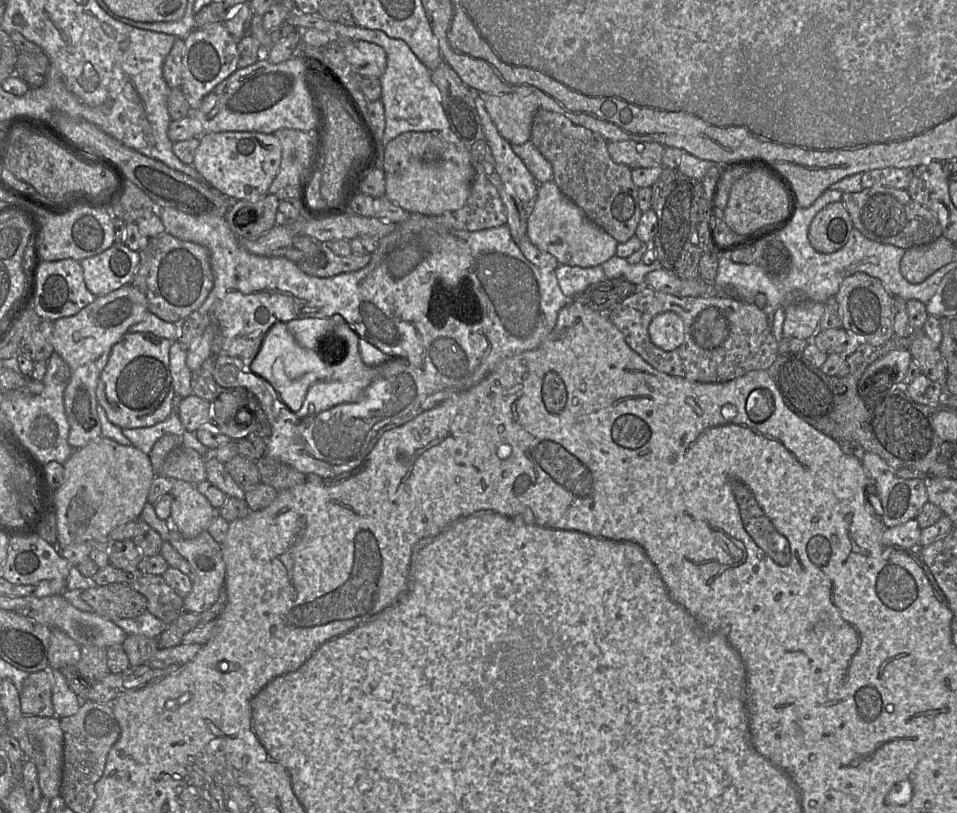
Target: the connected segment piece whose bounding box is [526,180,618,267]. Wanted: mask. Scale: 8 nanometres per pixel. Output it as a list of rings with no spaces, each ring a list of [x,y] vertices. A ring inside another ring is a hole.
[[[553,180],[538,184],[537,195],[527,217],[526,237],[541,252],[554,256],[559,264],[578,267],[603,264],[616,255],[618,244],[566,197]]]

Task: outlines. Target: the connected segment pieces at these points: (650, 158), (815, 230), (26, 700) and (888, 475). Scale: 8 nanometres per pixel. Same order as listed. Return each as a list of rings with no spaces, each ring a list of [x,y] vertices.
[[[632,139],[622,141],[609,141],[607,149],[610,158],[630,169],[638,167],[660,166],[665,147],[657,142],[635,141]]]
[[[842,201],[828,204],[818,212],[809,228],[809,242],[820,253],[833,253],[844,247],[854,226]]]
[[[50,669],[29,673],[19,691],[23,715],[52,717],[52,685]]]
[[[865,452],[861,463],[870,479],[867,499],[886,527],[900,525],[917,517],[928,501],[924,480],[898,477],[880,456],[871,452]]]

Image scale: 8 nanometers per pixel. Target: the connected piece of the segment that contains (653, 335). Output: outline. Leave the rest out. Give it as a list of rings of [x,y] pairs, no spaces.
[[[666,311],[652,319],[648,334],[657,347],[665,351],[674,350],[684,342],[684,322],[677,313]]]

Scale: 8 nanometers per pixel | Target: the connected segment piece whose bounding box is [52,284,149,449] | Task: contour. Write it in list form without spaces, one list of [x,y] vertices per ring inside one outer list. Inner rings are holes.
[[[127,284],[107,295],[96,297],[91,304],[77,314],[54,321],[53,350],[62,357],[71,371],[70,380],[64,391],[64,407],[70,425],[68,443],[73,449],[80,449],[101,437],[101,424],[97,414],[99,403],[96,396],[99,377],[108,362],[113,346],[128,332],[132,325],[140,322],[147,312],[149,310],[145,295],[137,287]]]

